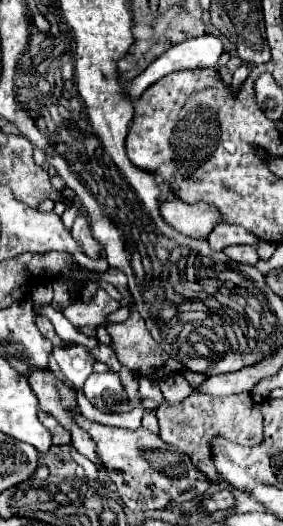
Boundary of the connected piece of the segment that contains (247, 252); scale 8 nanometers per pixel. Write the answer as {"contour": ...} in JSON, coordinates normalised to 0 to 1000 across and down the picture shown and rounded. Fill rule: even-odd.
{"contour":[[[809,468],[788,475],[795,487],[809,494],[830,494],[845,502],[880,502],[880,506],[901,506],[908,502],[908,479],[894,468]]]}

